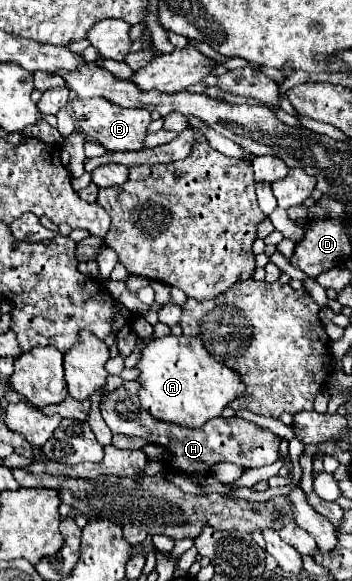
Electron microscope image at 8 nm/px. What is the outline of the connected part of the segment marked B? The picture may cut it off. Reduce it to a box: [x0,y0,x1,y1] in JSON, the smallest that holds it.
[70,97,150,151]

